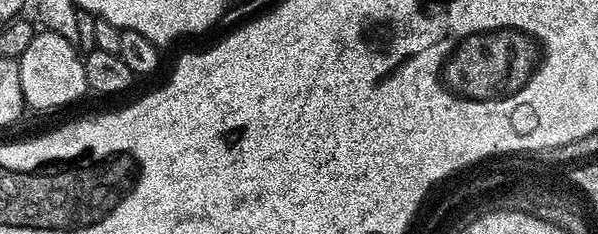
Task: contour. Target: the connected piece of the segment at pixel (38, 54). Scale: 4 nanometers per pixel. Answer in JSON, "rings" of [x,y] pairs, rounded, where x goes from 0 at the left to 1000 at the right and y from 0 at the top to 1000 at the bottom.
{"rings":[[[75,132],[59,137],[54,184],[37,222],[30,261],[33,286],[33,372],[40,372],[40,423],[55,466],[97,466],[117,449],[147,397],[144,325],[137,282],[139,248],[130,244],[125,179]]]}

